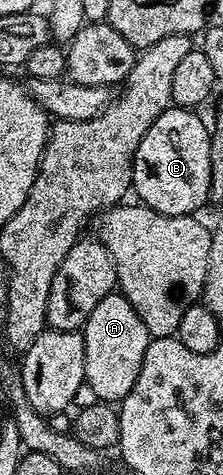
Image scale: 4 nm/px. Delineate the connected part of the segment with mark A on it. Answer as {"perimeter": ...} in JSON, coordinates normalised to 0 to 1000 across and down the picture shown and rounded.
{"perimeter":[[[498,617],[408,651],[408,667],[390,667],[372,691],[381,709],[381,815],[417,821],[439,842],[525,853],[587,827],[587,811],[605,811],[623,794],[623,777],[641,777],[641,743],[659,743],[673,718],[668,695],[650,678],[605,659],[587,634],[538,617]]]}

